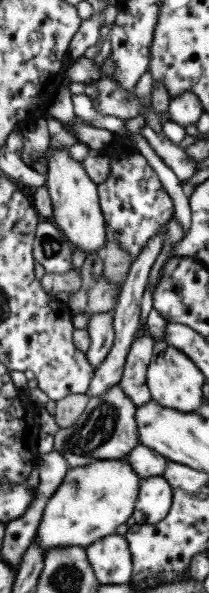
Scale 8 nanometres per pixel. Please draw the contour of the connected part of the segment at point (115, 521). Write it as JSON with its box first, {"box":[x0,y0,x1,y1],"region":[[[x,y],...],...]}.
{"box":[36,459,140,552],"region":[[[125,459],[97,460],[69,468],[61,485],[46,503],[36,531],[42,552],[65,546],[86,548],[102,537],[115,534],[117,527],[133,515],[140,480]]]}

